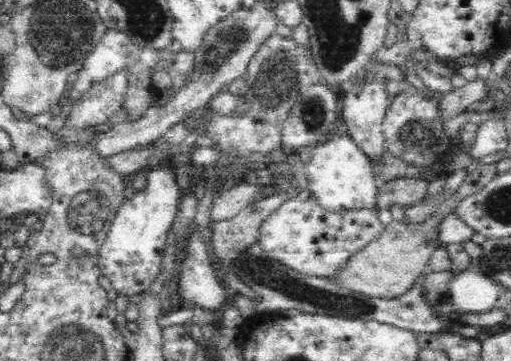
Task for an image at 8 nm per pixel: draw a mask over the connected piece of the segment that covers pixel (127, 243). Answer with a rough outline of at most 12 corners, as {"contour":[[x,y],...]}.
{"contour":[[169,166],[120,207],[99,248],[118,295],[157,275],[178,209]]}

